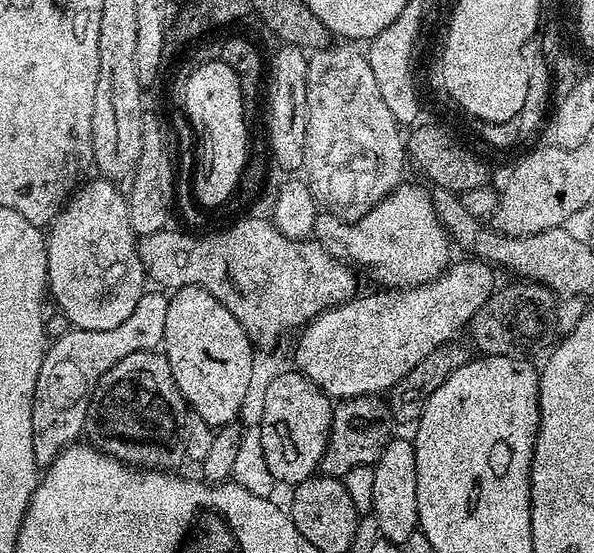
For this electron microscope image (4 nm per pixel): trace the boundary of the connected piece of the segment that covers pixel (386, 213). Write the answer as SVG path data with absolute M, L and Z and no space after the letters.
M402 182L376 205L376 220L345 222L331 214L317 215L314 222L316 243L334 258L357 269L369 268L376 272L377 278L384 283L381 285L388 288L416 288L438 278L450 267L450 237L436 216L431 191L408 183Z

